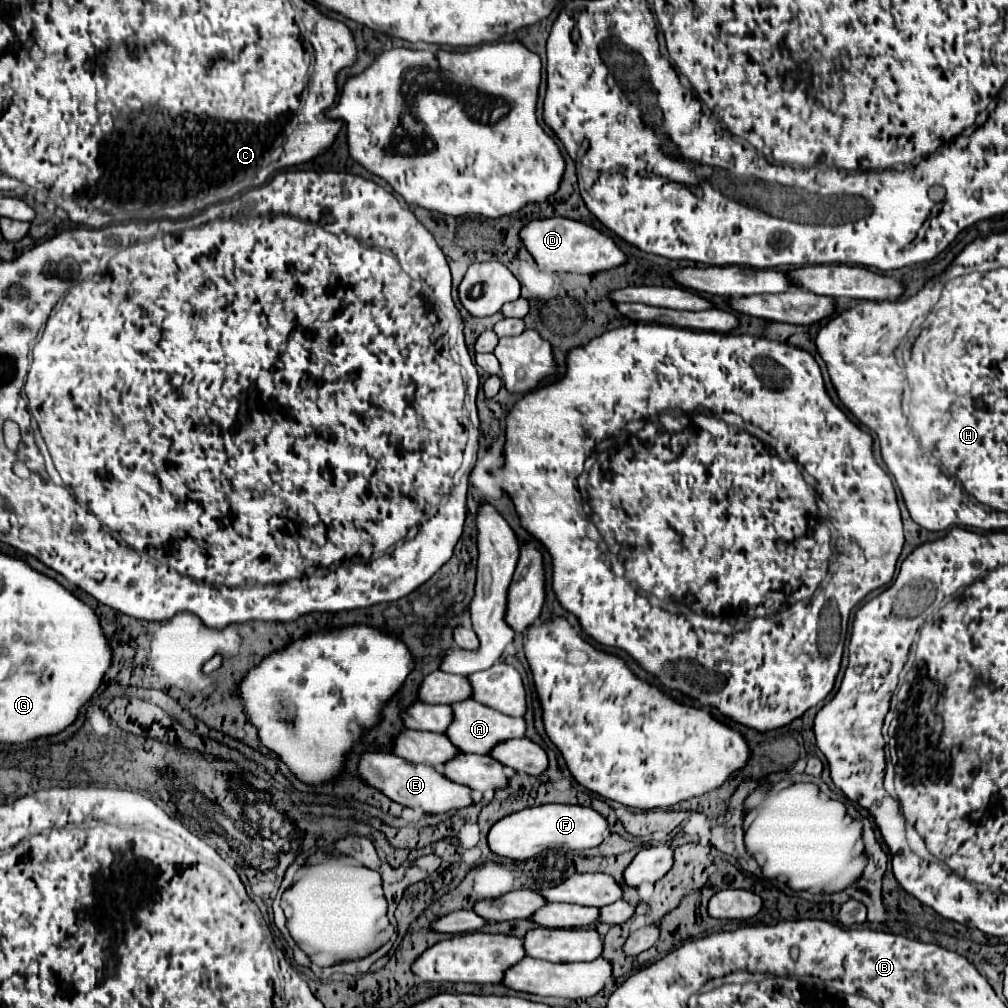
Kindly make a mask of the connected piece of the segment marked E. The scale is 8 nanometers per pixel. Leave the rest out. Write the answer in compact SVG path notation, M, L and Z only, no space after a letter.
M364 753L358 765L358 773L384 795L394 799L404 807L420 807L426 813L448 813L452 809L464 809L472 805L472 789L466 785L458 785L434 767L428 765L414 765L402 757L390 753Z

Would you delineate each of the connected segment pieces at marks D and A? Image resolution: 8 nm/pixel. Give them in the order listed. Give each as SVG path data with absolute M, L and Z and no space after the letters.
M552 217L552 219L540 219L528 223L520 231L520 239L524 241L526 249L532 253L536 263L544 271L552 273L582 273L582 275L594 275L600 271L610 271L616 267L622 267L628 263L626 253L620 251L620 247L604 233L594 229L592 225L568 219L568 217Z
M466 699L452 705L454 709L454 721L448 727L446 735L450 741L464 753L478 753L478 755L490 755L492 747L498 743L504 743L506 739L520 739L526 737L526 721L502 715L500 711L494 711L492 707L486 707L474 699Z

